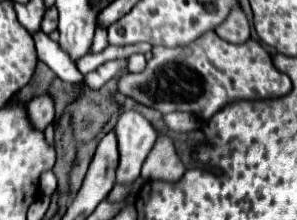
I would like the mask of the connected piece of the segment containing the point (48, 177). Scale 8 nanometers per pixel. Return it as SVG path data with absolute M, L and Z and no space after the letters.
M44 172L40 176L40 190L46 194L46 196L52 196L54 190L56 190L56 178L52 172Z

